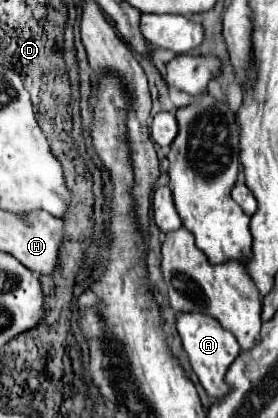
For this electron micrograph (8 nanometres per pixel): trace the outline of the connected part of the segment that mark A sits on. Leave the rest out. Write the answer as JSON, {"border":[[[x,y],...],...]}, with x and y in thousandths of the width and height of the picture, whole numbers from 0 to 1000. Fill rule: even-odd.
{"border":[[[637,751],[637,794],[644,794],[658,833],[680,852],[687,880],[709,895],[730,928],[745,933],[745,943],[781,957],[802,952],[831,933],[809,914],[809,895],[817,895],[831,866],[867,842],[853,809],[831,794],[817,794],[781,766],[766,766],[759,756],[737,756],[737,751]]]}

